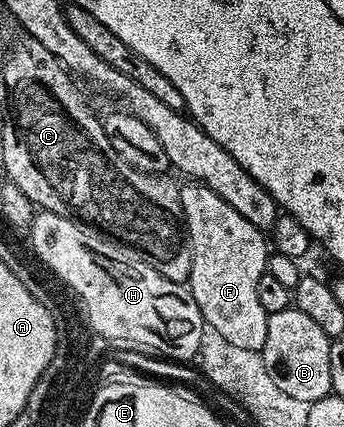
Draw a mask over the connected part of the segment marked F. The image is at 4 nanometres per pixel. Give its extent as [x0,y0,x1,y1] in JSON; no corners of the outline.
[178,182,269,352]

